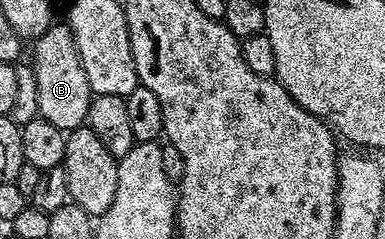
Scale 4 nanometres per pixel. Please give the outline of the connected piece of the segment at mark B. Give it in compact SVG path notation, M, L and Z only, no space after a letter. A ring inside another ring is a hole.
M51 24L35 40L31 65L35 72L35 84L39 84L39 115L47 119L55 128L71 131L86 125L89 117L91 91L87 84L87 72L79 60L75 48L75 36L68 25Z

